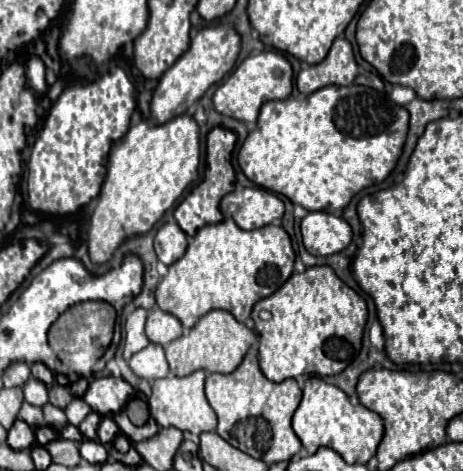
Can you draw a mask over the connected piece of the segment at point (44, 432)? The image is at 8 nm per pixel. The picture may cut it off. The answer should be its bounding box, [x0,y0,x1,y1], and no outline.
[34,426,60,444]

